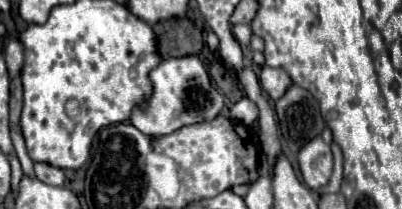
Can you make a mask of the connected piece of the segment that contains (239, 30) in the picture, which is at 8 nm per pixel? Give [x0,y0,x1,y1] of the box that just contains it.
[233,25,253,45]

